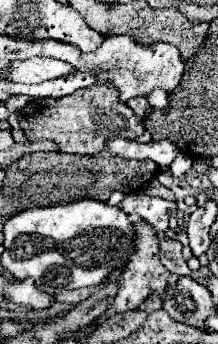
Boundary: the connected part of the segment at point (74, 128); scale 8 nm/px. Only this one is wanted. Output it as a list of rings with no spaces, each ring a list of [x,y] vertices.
[[[93,84],[91,88],[77,90],[75,94],[63,98],[43,98],[31,100],[17,114],[19,126],[25,132],[29,142],[51,140],[59,144],[61,152],[73,154],[97,154],[113,138],[135,140],[145,132],[143,122],[133,114],[133,110],[123,104],[117,96],[117,90],[103,84]]]

